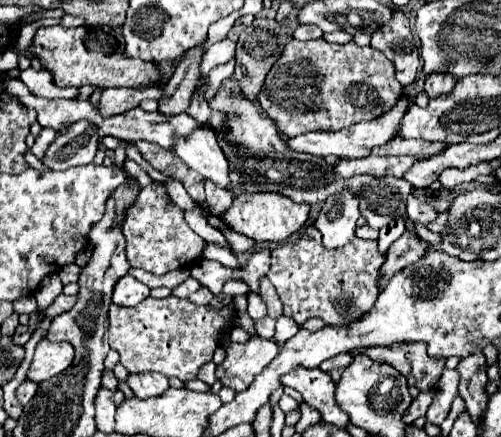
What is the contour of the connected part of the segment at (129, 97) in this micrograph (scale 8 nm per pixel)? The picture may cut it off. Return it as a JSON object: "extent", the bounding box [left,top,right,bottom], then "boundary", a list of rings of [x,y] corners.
{"extent":[100,88,162,116],"boundary":[[[106,88],[106,90],[102,90],[102,98],[100,98],[100,102],[104,106],[102,116],[122,114],[126,110],[136,108],[146,98],[158,100],[160,96],[162,96],[162,88],[142,88],[142,90],[134,90],[134,88]]]}

